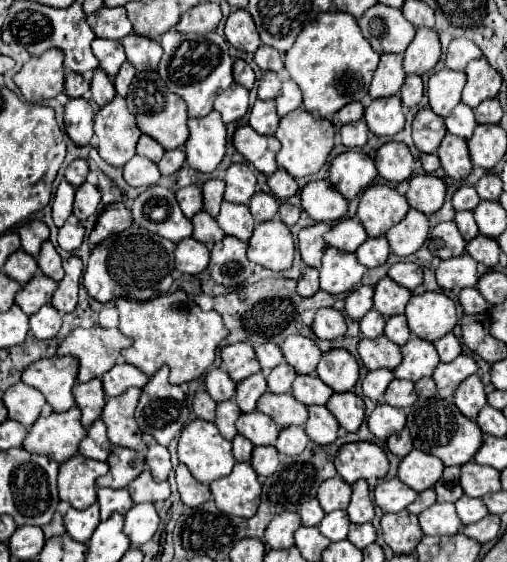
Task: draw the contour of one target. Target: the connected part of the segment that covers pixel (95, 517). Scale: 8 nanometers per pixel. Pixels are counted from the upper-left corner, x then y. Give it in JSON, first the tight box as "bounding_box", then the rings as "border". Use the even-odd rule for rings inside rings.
{"bounding_box":[64,503,100,541],"border":[[[94,503],[92,507],[80,511],[80,509],[68,509],[66,517],[64,517],[64,525],[66,531],[72,539],[76,541],[88,541],[96,529],[96,525],[100,523],[100,511],[98,511],[98,503]]]}

